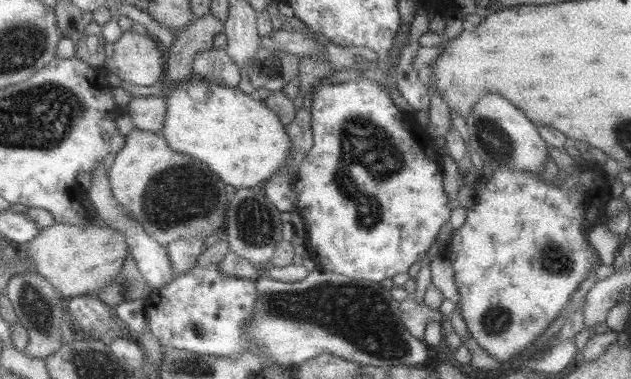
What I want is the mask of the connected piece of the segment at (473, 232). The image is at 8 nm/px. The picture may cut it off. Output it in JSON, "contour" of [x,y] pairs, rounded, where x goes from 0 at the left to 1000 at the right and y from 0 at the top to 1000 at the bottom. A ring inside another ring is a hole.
{"contour":[[[910,425],[910,438],[911,451],[902,464],[884,449],[880,475],[870,485],[865,485],[853,459],[815,454],[799,441],[796,446],[783,446],[777,472],[770,472],[767,499],[753,504],[750,538],[737,551],[739,575],[735,586],[716,612],[710,649],[700,665],[718,710],[719,747],[726,770],[726,799],[729,799],[729,831],[732,831],[737,847],[740,879],[745,879],[746,897],[756,913],[767,921],[788,955],[808,953],[830,916],[837,916],[840,905],[845,905],[861,879],[862,868],[872,858],[872,850],[884,836],[889,815],[897,805],[897,797],[903,789],[906,770],[916,757],[922,734],[938,707],[945,710],[945,704],[951,702],[951,678],[948,678],[948,668],[930,639],[929,609],[935,609],[938,596],[948,588],[948,578],[959,562],[957,546],[960,546],[964,530],[968,525],[968,517],[964,520],[964,483],[960,483],[967,470],[959,462],[948,435],[926,425],[921,430]],[[938,515],[948,515],[945,525],[951,525],[951,551],[932,551],[935,530],[941,525]]]}

